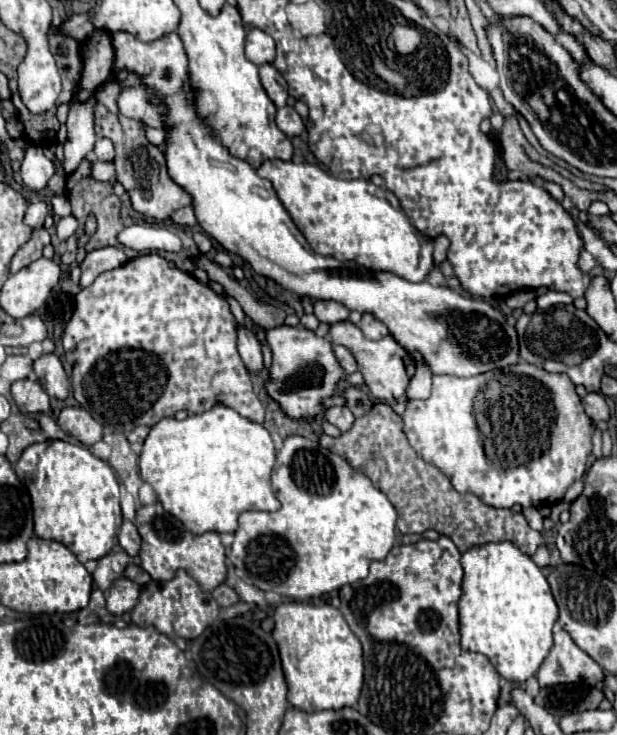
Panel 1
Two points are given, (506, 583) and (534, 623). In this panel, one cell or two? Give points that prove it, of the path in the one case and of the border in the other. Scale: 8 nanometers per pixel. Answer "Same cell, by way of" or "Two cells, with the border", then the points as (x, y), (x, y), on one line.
Same cell, by way of (527, 616)

